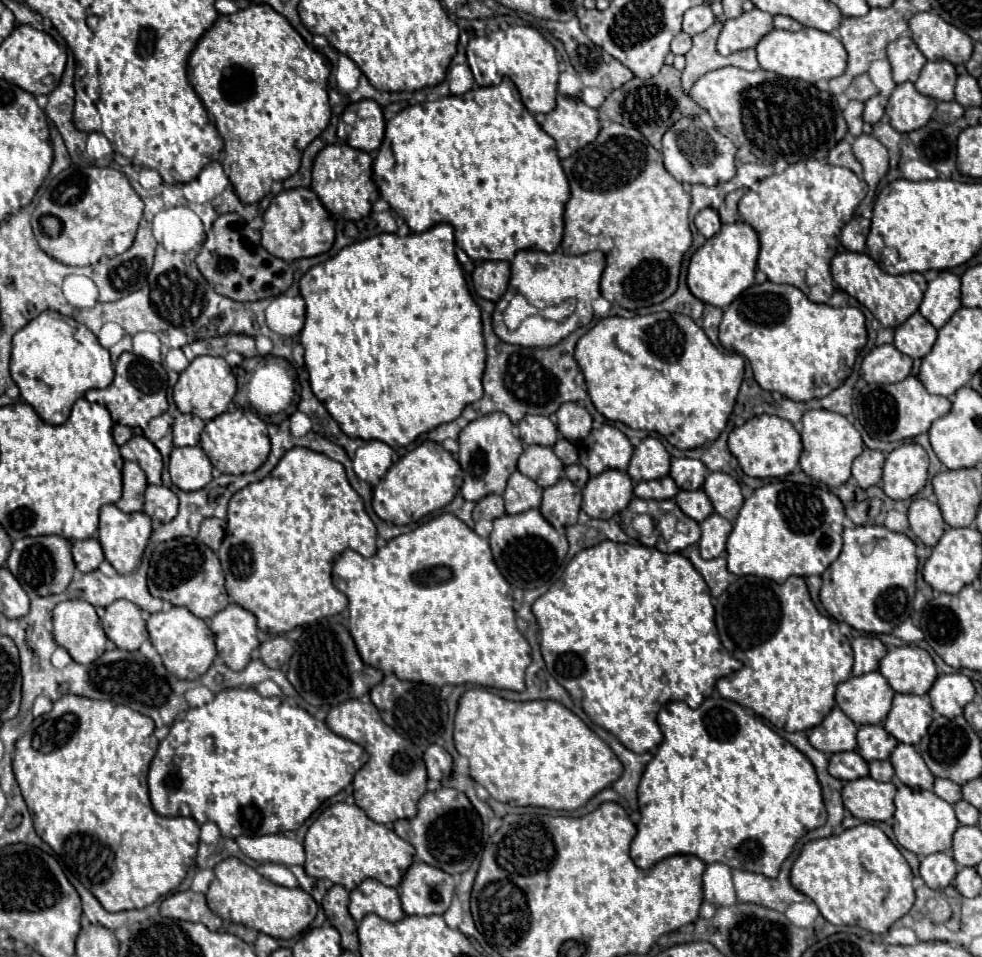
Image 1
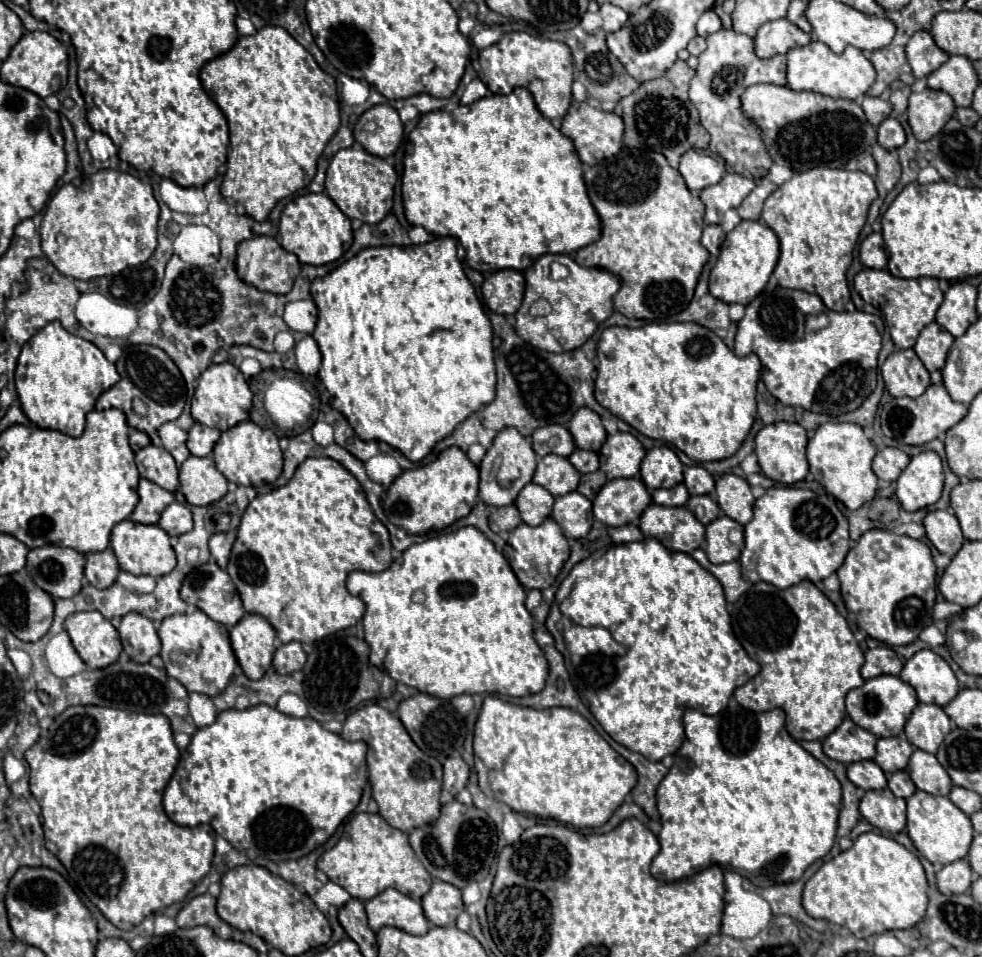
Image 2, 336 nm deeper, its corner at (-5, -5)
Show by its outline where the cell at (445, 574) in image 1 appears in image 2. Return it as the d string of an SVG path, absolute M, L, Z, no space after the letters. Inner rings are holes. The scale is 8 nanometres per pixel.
M464 526L456 532L442 534L436 538L430 538L420 544L412 544L400 558L392 562L392 566L384 572L352 572L346 580L348 592L362 598L366 604L366 614L362 618L364 622L364 640L370 646L370 662L388 672L396 682L402 682L410 688L416 688L418 692L426 692L430 696L438 696L442 700L450 700L460 694L502 694L502 696L528 696L536 694L544 688L546 676L548 676L548 660L542 652L542 648L534 640L534 630L532 630L532 616L524 606L526 600L526 590L522 584L518 584L518 578L514 572L510 572L510 564L506 564L506 558L502 552L496 550L496 546L474 526Z

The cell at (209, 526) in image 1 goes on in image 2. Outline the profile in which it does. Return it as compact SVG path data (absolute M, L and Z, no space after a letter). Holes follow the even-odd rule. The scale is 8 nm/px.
M230 530L230 532L218 532L210 538L210 554L216 558L218 566L222 570L226 570L226 564L228 564L228 556L230 556L230 550L232 550L232 544L236 540L236 530Z

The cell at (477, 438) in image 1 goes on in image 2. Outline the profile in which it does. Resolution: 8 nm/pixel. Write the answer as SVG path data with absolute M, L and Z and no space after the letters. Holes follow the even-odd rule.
M516 428L500 430L484 460L480 462L480 498L488 506L510 506L516 500L518 492L524 488L524 484L532 480L534 468L536 454L532 450L532 444Z

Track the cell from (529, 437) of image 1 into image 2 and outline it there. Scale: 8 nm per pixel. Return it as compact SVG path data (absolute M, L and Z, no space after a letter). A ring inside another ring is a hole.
M550 424L538 428L532 434L532 448L538 456L546 456L546 454L570 456L570 452L574 452L574 440L564 426Z

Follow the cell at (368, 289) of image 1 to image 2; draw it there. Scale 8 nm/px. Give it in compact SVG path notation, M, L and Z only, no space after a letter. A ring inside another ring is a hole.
M436 238L426 244L418 246L380 246L380 248L366 248L358 252L352 260L344 262L330 274L316 278L310 286L312 298L318 306L318 322L312 332L312 338L318 342L322 352L322 366L320 366L320 380L332 396L332 406L342 412L354 432L362 440L380 440L398 448L408 460L420 462L430 454L436 442L444 440L460 422L464 422L470 414L474 414L480 406L490 404L496 396L496 368L494 368L493 329L483 304L476 296L474 286L466 278L462 262L456 254L458 246L454 238Z

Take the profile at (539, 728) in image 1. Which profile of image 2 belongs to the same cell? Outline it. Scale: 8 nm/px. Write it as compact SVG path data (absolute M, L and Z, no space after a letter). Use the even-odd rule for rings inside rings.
M486 696L474 730L474 768L482 792L524 816L554 818L576 828L598 828L624 802L636 784L636 768L624 760L596 730L570 708L524 708Z

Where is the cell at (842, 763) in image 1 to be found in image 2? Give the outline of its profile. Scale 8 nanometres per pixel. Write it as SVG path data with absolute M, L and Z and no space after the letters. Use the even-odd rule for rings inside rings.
M862 760L862 762L850 764L848 778L854 786L858 786L862 790L884 790L886 788L886 774L872 760Z

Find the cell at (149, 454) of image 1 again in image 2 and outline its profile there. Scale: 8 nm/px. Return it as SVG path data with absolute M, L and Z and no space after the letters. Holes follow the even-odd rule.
M150 444L136 454L136 466L142 478L162 486L168 492L178 490L178 466L168 450Z

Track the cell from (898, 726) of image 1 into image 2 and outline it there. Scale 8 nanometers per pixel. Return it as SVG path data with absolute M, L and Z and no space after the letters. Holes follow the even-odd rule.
M918 704L906 722L904 734L916 748L936 754L942 740L950 734L952 724L946 712L936 704Z

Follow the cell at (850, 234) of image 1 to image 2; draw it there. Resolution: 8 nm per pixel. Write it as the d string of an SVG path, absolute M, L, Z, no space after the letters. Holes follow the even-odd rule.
M870 234L868 238L864 238L864 242L860 244L860 260L866 268L886 268L888 254L884 248L882 234Z

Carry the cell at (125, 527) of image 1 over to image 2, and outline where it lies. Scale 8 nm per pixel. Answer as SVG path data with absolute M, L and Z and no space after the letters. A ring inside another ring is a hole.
M122 520L112 528L110 544L118 558L120 568L130 574L148 574L158 578L172 572L176 566L176 554L170 546L170 536L156 524L146 526L146 524L136 524L132 520Z

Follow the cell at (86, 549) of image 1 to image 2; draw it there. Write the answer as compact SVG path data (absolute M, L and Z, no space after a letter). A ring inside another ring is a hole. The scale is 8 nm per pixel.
M106 548L104 552L92 552L86 554L86 568L84 568L84 576L88 578L88 582L94 588L108 588L110 584L116 582L120 568L116 562L116 556L112 552L112 548Z

